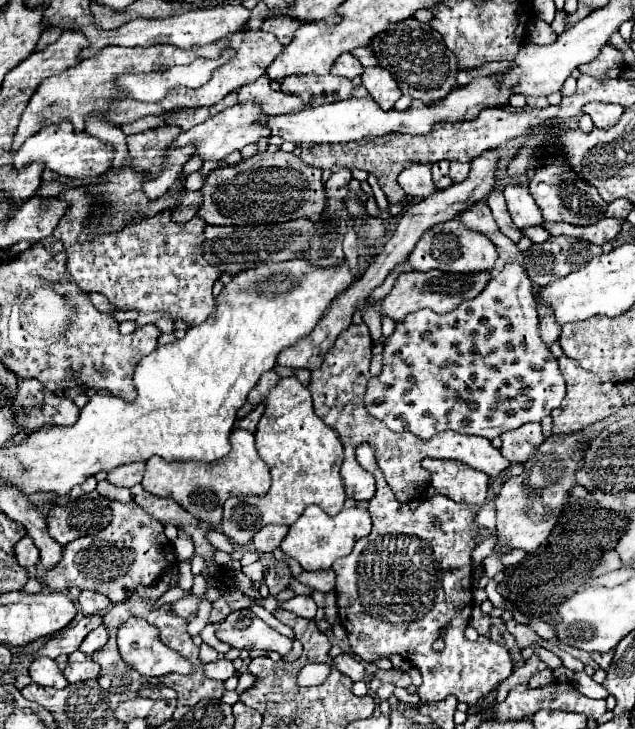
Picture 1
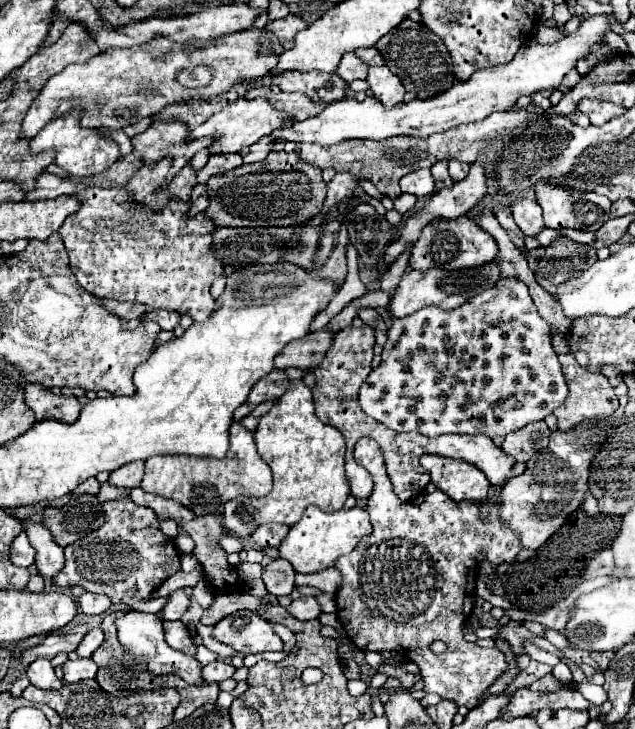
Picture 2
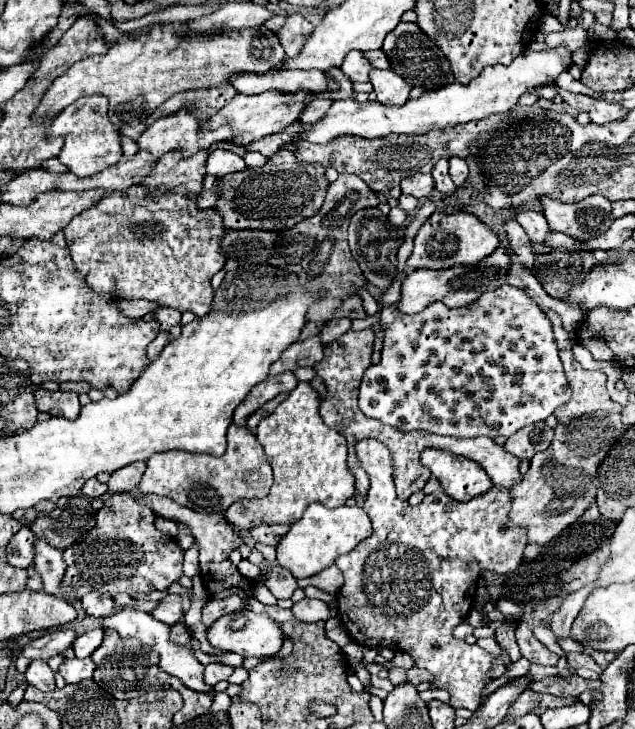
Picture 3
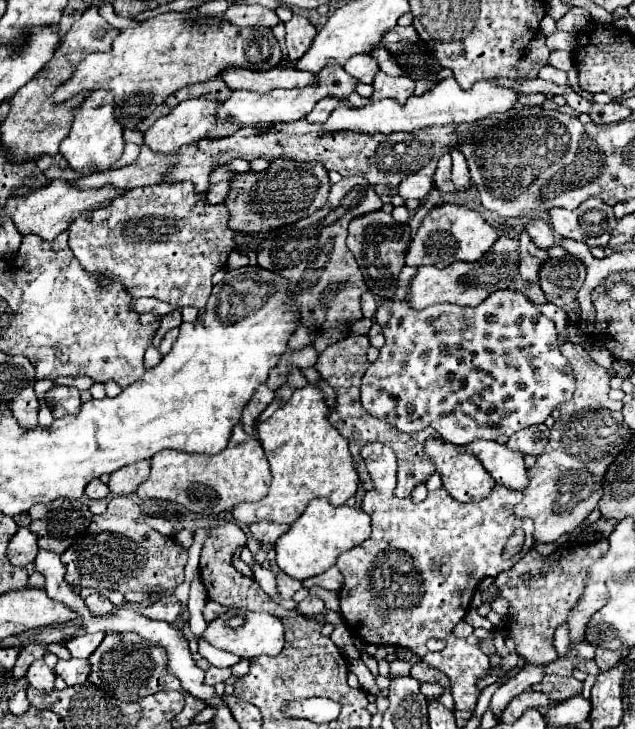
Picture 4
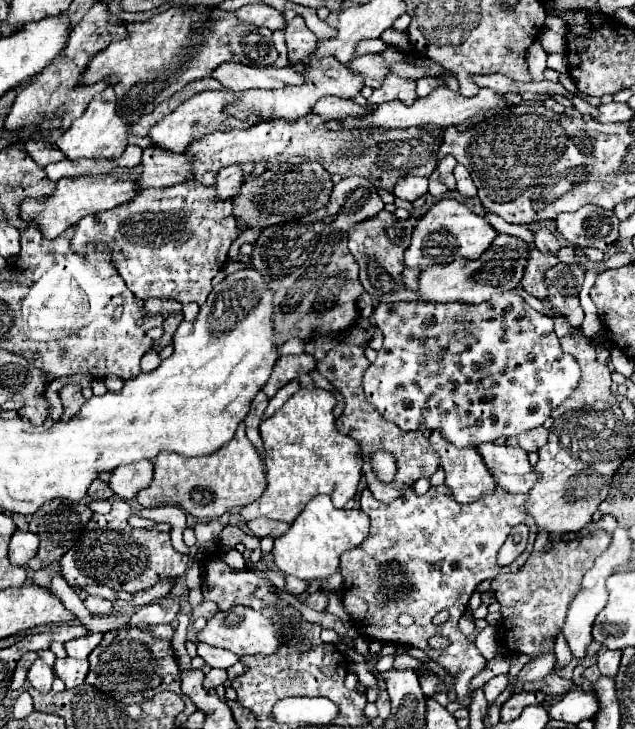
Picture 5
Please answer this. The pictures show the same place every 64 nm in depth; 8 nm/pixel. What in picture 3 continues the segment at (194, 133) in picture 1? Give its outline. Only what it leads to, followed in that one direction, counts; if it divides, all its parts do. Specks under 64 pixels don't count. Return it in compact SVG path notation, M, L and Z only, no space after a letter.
M268 90L264 94L256 94L256 96L246 96L246 94L236 94L222 110L218 110L206 124L204 130L214 130L218 126L230 126L234 132L234 140L242 140L242 144L246 144L246 140L258 140L262 136L270 136L274 132L282 132L282 128L286 128L288 124L296 122L306 104L312 102L316 96L312 92L304 92L298 90L294 94L286 94L280 90Z

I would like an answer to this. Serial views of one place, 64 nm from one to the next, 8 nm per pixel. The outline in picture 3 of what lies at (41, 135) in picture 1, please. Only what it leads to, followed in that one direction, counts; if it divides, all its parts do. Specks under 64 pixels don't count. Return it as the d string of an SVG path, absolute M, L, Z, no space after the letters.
M86 96L64 108L52 124L52 130L48 138L62 136L64 148L60 152L60 160L70 168L76 176L92 176L96 172L102 172L104 168L118 164L122 160L122 148L120 148L120 132L118 128L108 120L108 98L106 96Z

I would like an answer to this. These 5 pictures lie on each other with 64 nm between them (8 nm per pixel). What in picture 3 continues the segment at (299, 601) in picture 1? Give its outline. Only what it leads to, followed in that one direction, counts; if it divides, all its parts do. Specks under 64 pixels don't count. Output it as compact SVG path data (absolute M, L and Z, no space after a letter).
M304 598L304 600L296 602L292 606L292 612L302 622L318 622L318 620L326 622L328 618L336 616L322 600L312 600L312 598Z

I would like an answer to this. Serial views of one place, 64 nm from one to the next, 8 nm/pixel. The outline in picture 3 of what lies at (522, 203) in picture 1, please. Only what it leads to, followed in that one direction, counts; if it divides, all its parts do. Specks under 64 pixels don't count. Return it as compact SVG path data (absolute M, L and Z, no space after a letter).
M526 210L526 212L520 212L516 220L518 220L518 224L526 230L528 238L530 238L532 242L540 242L540 244L542 244L542 242L546 240L550 228L548 228L548 224L546 224L546 218L544 218L540 212L536 212L536 210Z

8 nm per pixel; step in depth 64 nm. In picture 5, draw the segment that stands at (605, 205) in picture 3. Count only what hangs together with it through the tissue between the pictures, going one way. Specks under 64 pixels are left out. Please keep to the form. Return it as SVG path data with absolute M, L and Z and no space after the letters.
M582 206L572 214L556 218L558 232L574 246L590 246L608 252L618 242L618 220L612 210Z

